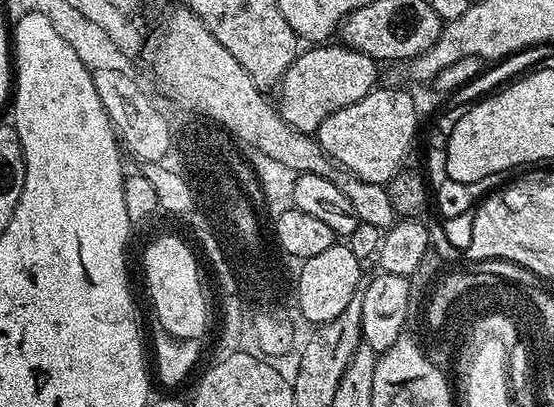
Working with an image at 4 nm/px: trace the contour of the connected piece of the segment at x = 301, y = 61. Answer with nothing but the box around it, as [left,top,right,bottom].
[276,42,379,134]

